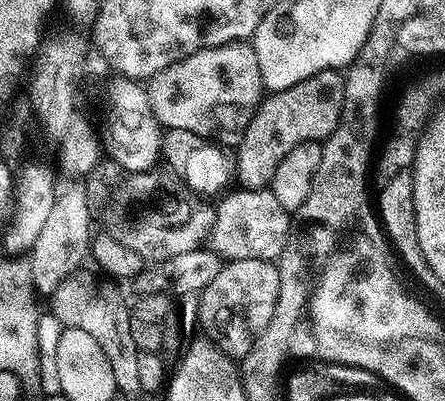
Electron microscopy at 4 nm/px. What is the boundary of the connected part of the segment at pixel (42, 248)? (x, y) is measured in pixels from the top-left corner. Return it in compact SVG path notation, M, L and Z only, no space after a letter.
M84 186L66 188L64 196L56 200L54 198L50 202L44 226L41 227L41 232L37 235L37 241L29 254L35 290L45 297L49 297L60 281L68 275L79 272L81 266L88 260L91 247L93 214L86 206Z

